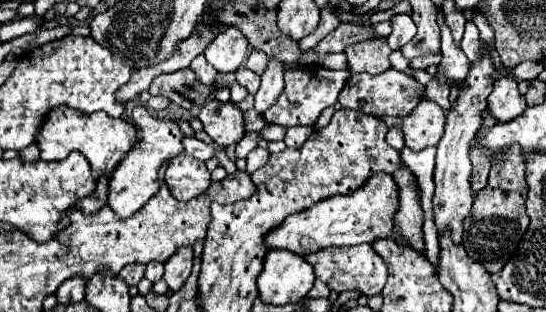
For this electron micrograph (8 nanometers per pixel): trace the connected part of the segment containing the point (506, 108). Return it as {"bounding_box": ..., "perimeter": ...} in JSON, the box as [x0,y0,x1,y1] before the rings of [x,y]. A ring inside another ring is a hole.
{"bounding_box":[488,48,526,122],"perimeter":[[[492,48],[492,62],[496,66],[496,72],[506,73],[496,80],[494,92],[488,96],[488,112],[498,122],[508,122],[516,116],[520,116],[526,108],[526,100],[518,92],[518,82],[512,78],[508,69],[502,66],[498,52]]]}

